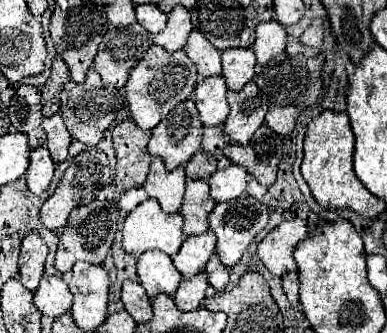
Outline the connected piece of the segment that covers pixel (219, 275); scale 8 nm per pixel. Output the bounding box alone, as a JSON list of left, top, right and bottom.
[205,253,229,289]

